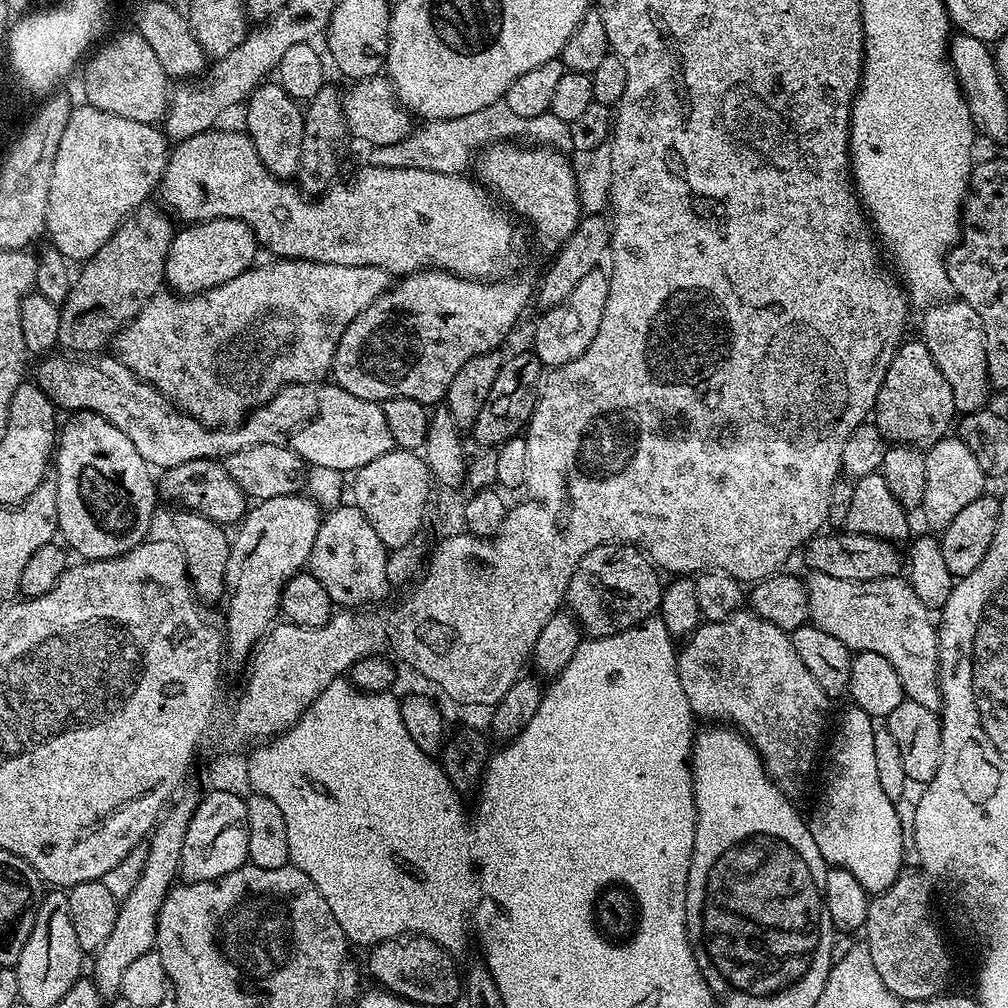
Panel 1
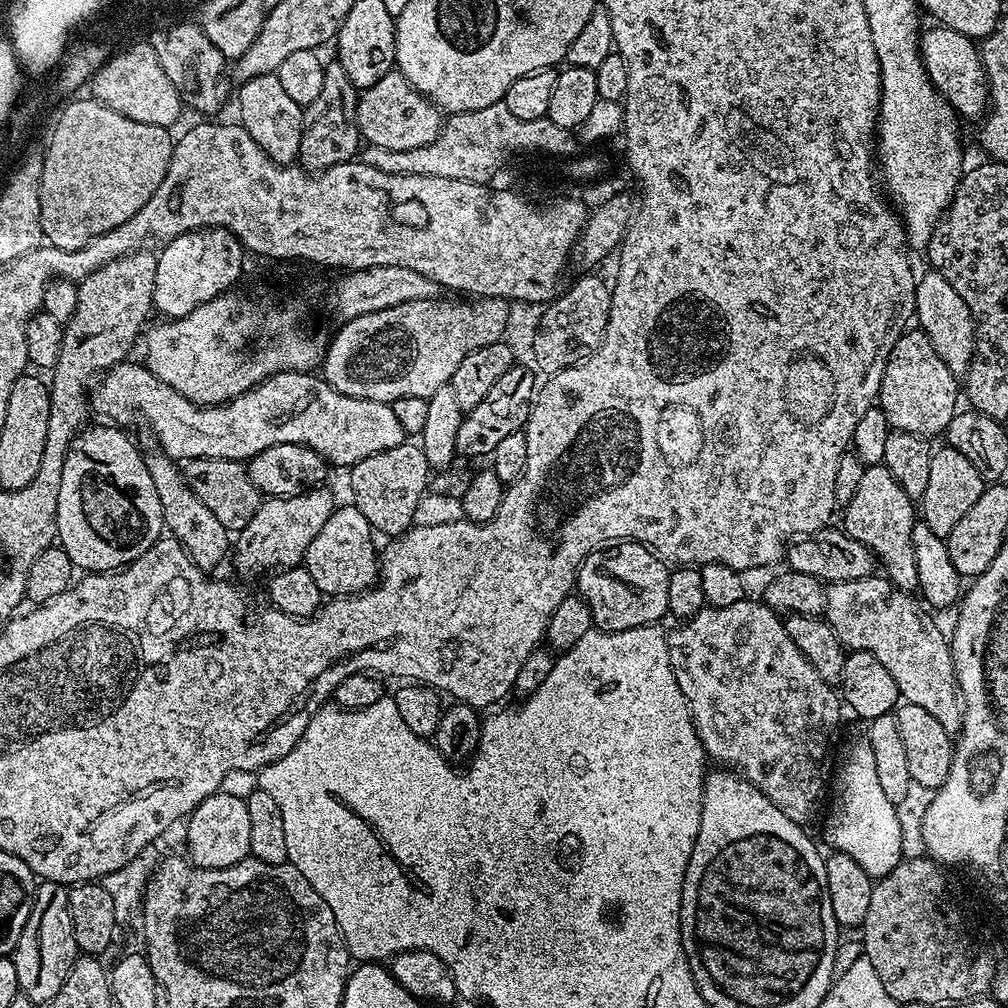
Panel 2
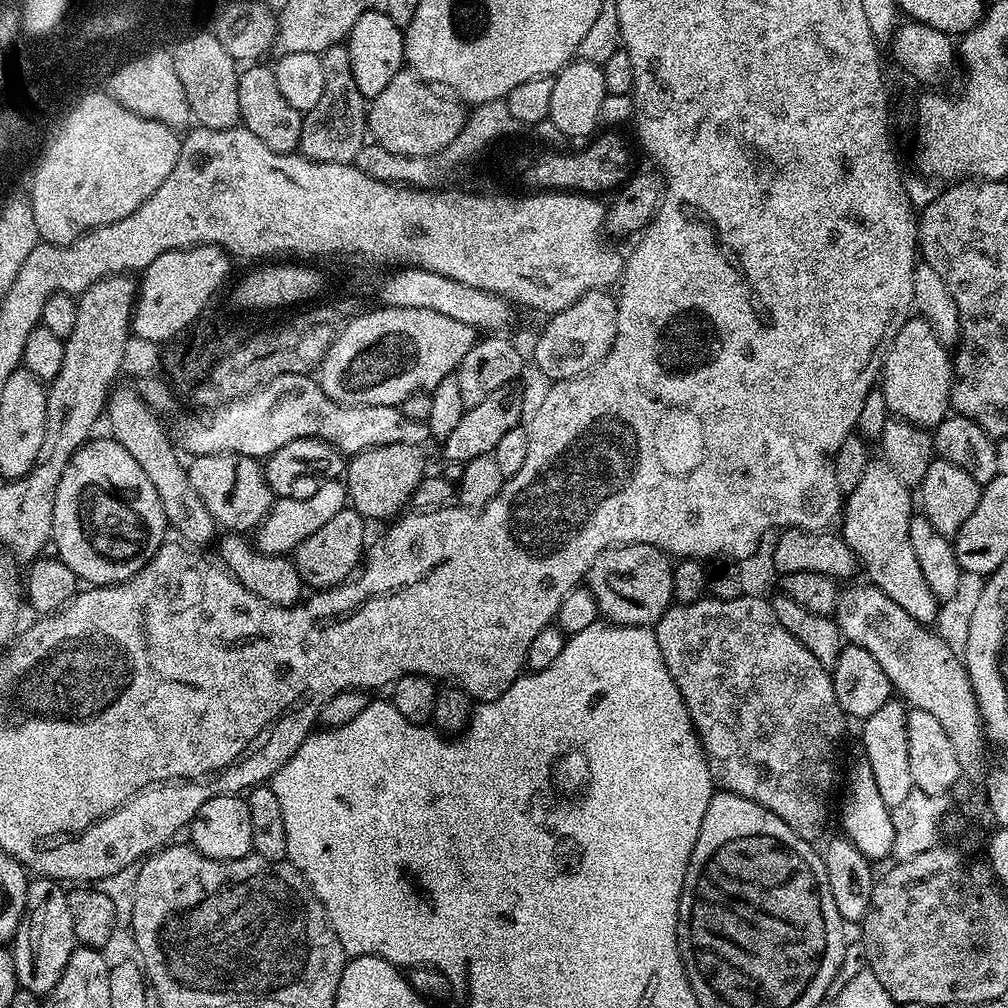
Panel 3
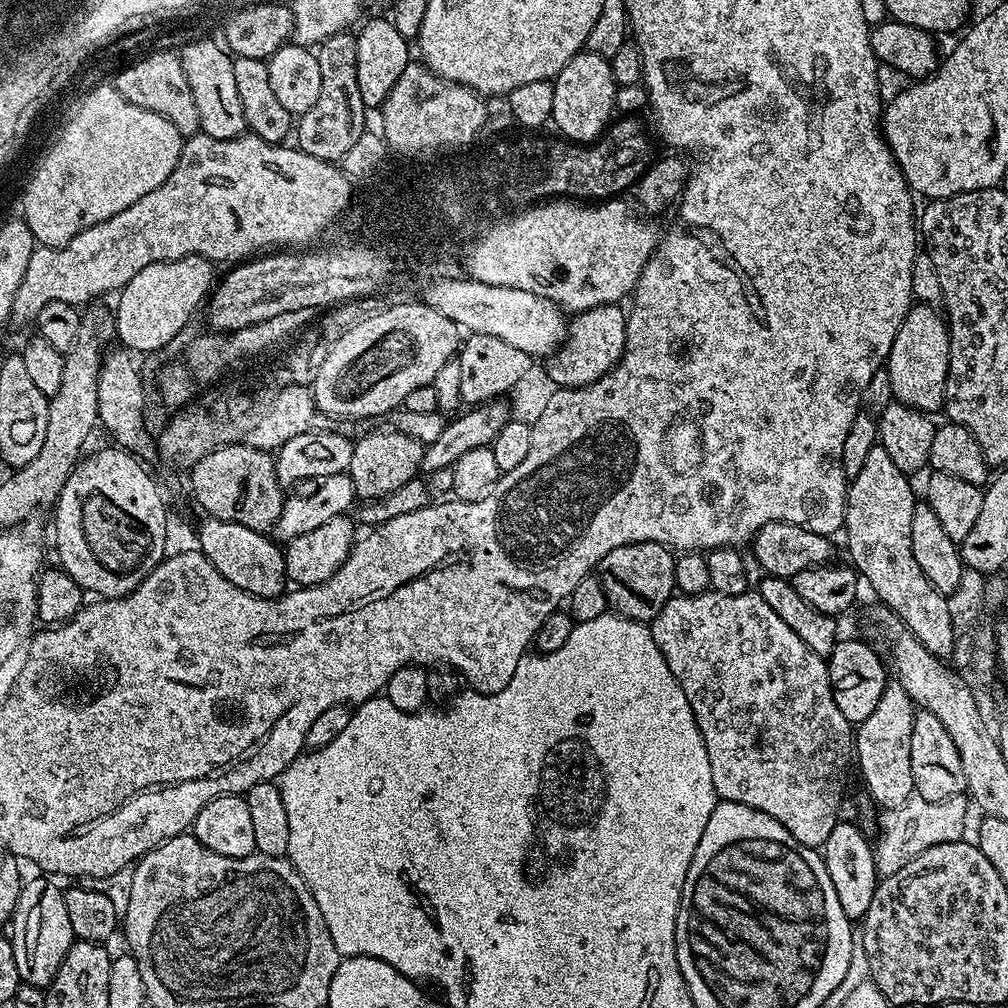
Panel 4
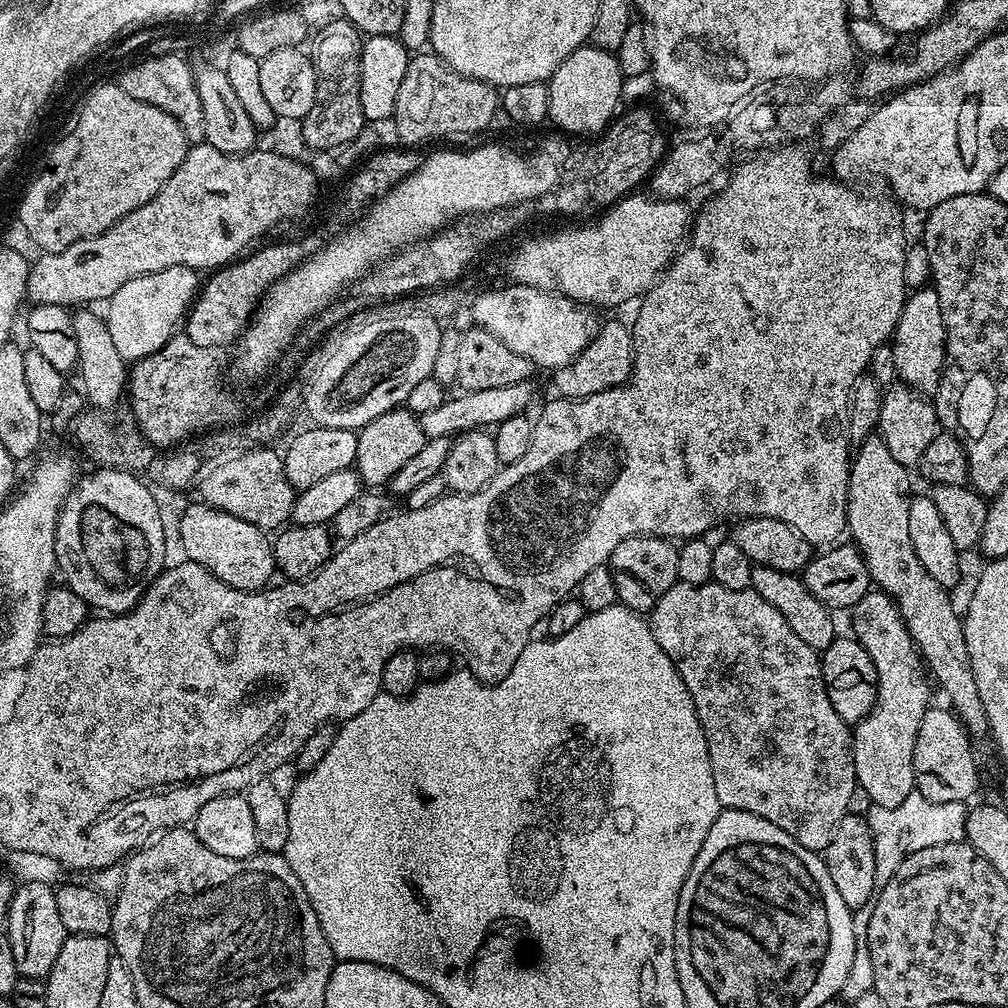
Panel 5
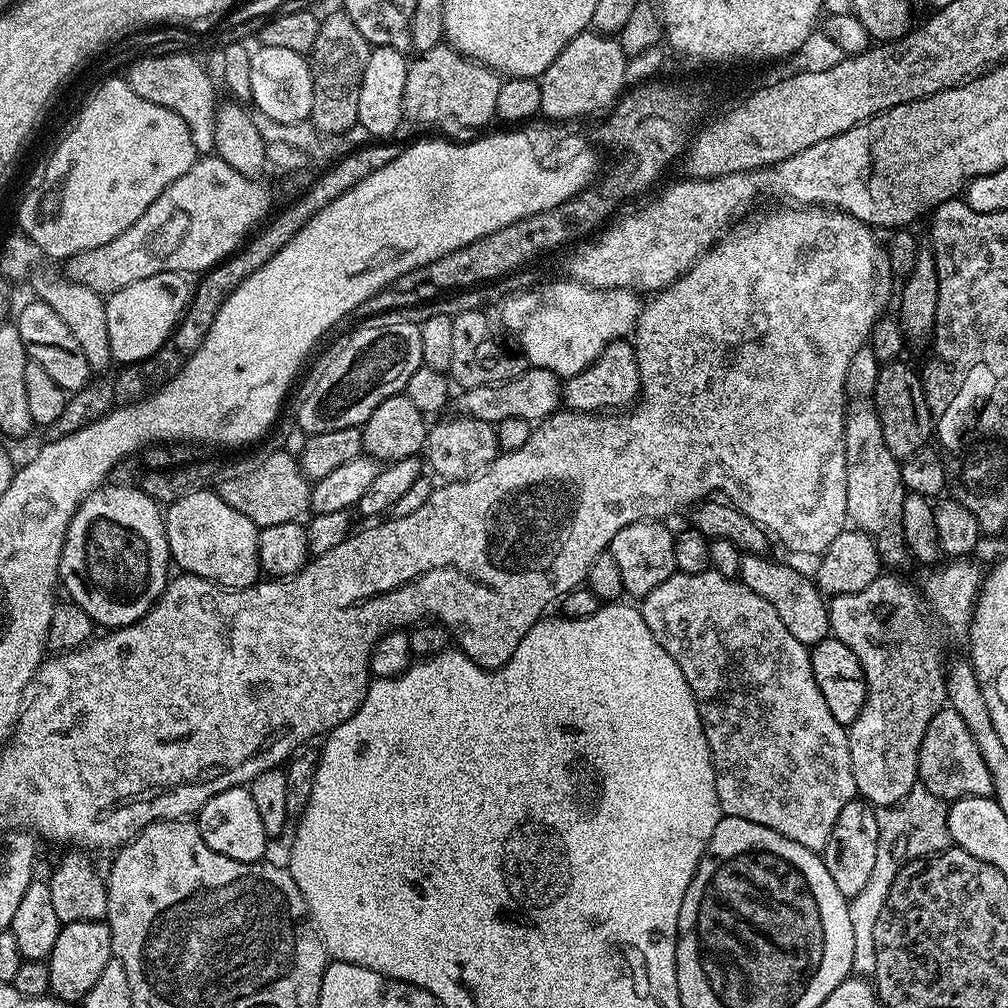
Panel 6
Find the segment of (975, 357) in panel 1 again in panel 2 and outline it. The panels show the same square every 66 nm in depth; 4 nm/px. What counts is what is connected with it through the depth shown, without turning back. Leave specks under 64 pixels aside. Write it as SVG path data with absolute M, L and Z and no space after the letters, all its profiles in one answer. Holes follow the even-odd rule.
M928 270L925 276L921 275L917 279L914 320L919 331L930 338L930 346L934 346L938 358L946 362L956 377L963 377L976 356L976 323L970 314L970 306L962 302L962 294L958 294L958 290L954 290L954 286L950 286L950 282L946 282L940 272Z

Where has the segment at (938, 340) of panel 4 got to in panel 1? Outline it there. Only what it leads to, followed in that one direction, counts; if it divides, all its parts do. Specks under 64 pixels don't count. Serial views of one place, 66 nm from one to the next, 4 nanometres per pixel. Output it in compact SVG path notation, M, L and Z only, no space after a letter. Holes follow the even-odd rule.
M905 339L890 362L890 370L886 370L886 378L882 378L874 409L874 422L885 441L927 450L949 435L951 428L948 427L951 424L953 427L957 416L950 382L942 378L942 370L938 370L923 339Z

